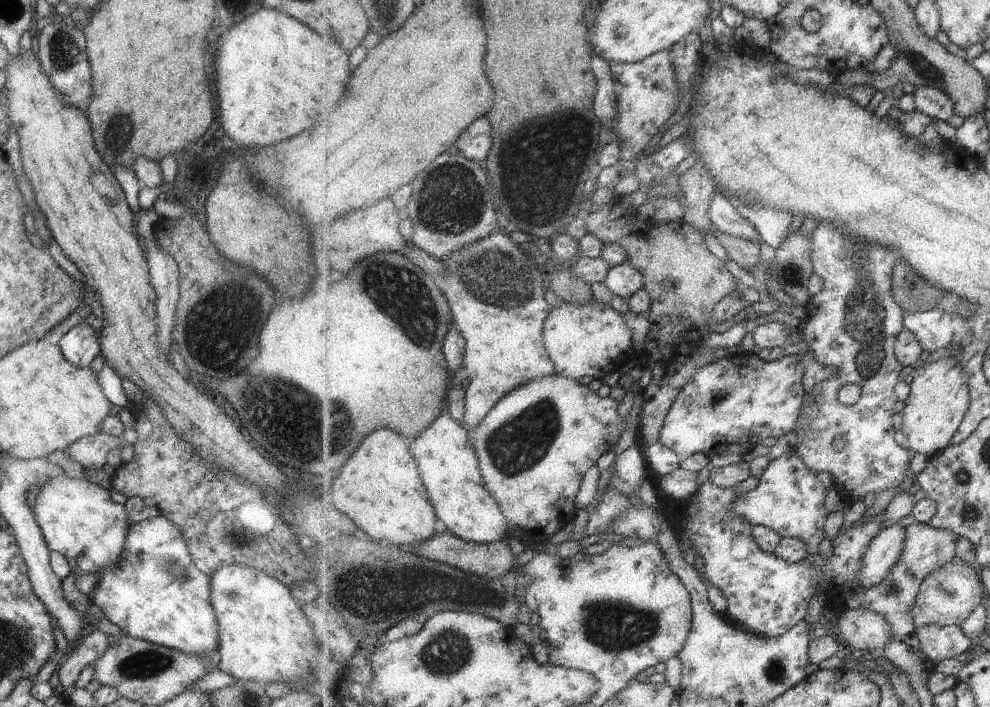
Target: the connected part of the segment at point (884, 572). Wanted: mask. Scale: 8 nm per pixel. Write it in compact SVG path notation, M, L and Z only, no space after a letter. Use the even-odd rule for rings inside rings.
M899 523L882 530L882 533L874 538L870 549L863 557L860 585L871 588L884 581L895 566L904 551L906 541L906 528Z

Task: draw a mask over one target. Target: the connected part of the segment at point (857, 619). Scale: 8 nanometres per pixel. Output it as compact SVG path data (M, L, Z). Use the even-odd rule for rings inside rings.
M865 607L845 609L837 620L837 626L842 641L867 652L875 650L884 653L894 637L893 627L887 619Z

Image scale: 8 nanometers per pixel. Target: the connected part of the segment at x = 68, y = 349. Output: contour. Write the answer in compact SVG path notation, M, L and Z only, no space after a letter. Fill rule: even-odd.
M88 321L69 328L59 338L58 345L65 360L76 367L87 367L95 355L100 354L98 335Z

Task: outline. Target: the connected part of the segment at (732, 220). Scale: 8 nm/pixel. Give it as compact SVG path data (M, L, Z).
M715 190L711 199L710 217L714 220L719 231L731 236L750 240L759 246L759 232L757 227L747 218L744 218L733 208L728 196L719 190Z

